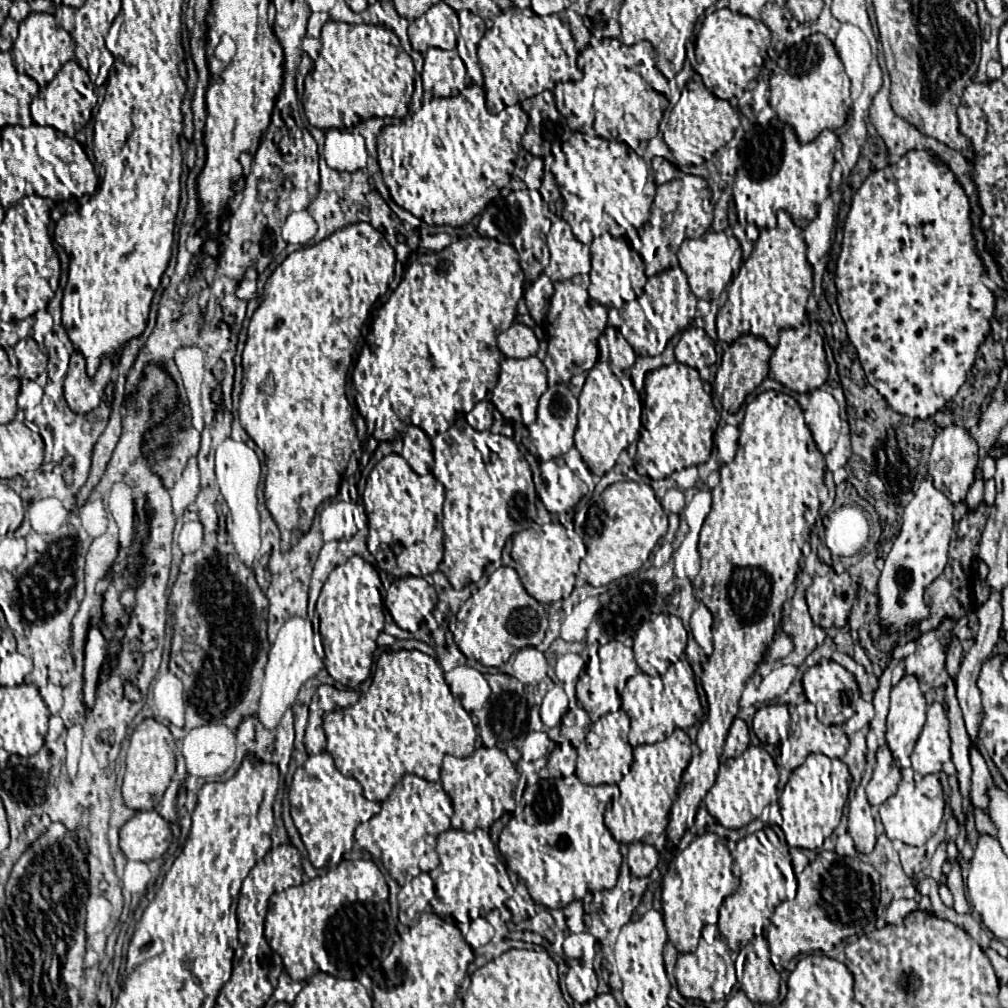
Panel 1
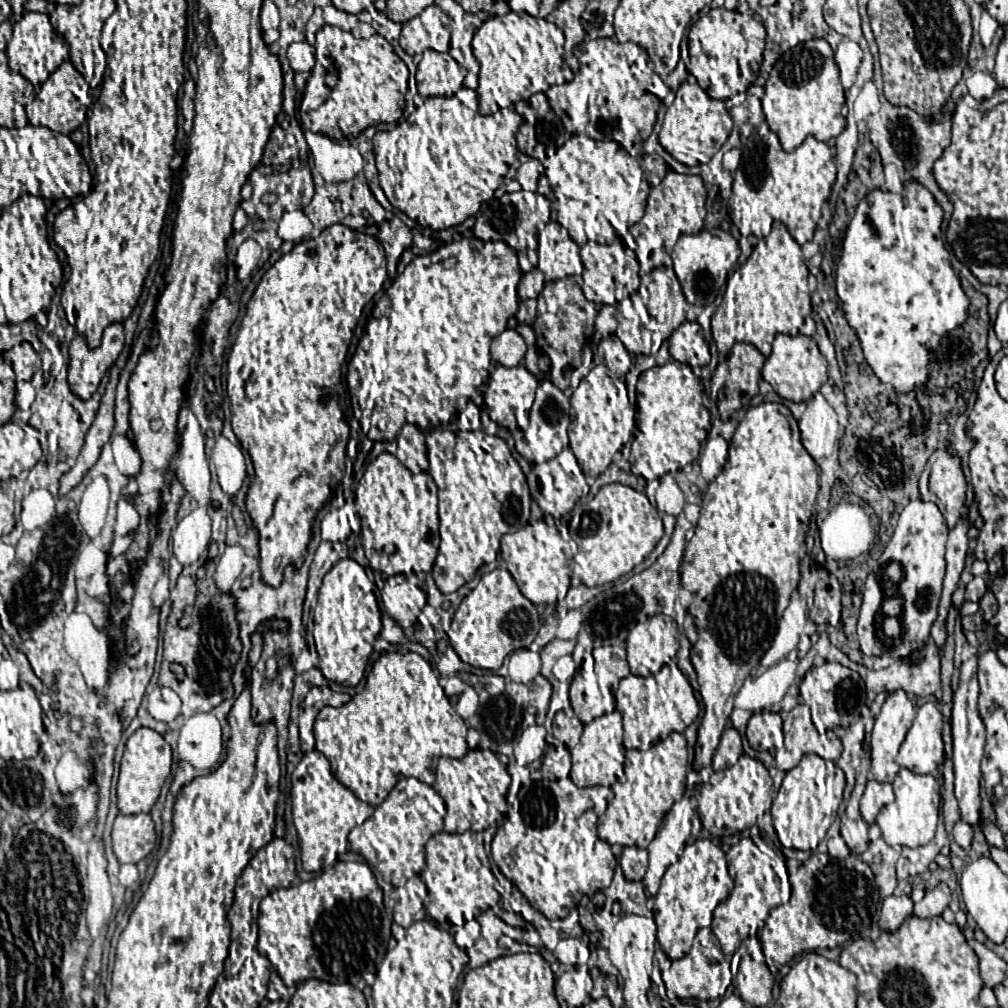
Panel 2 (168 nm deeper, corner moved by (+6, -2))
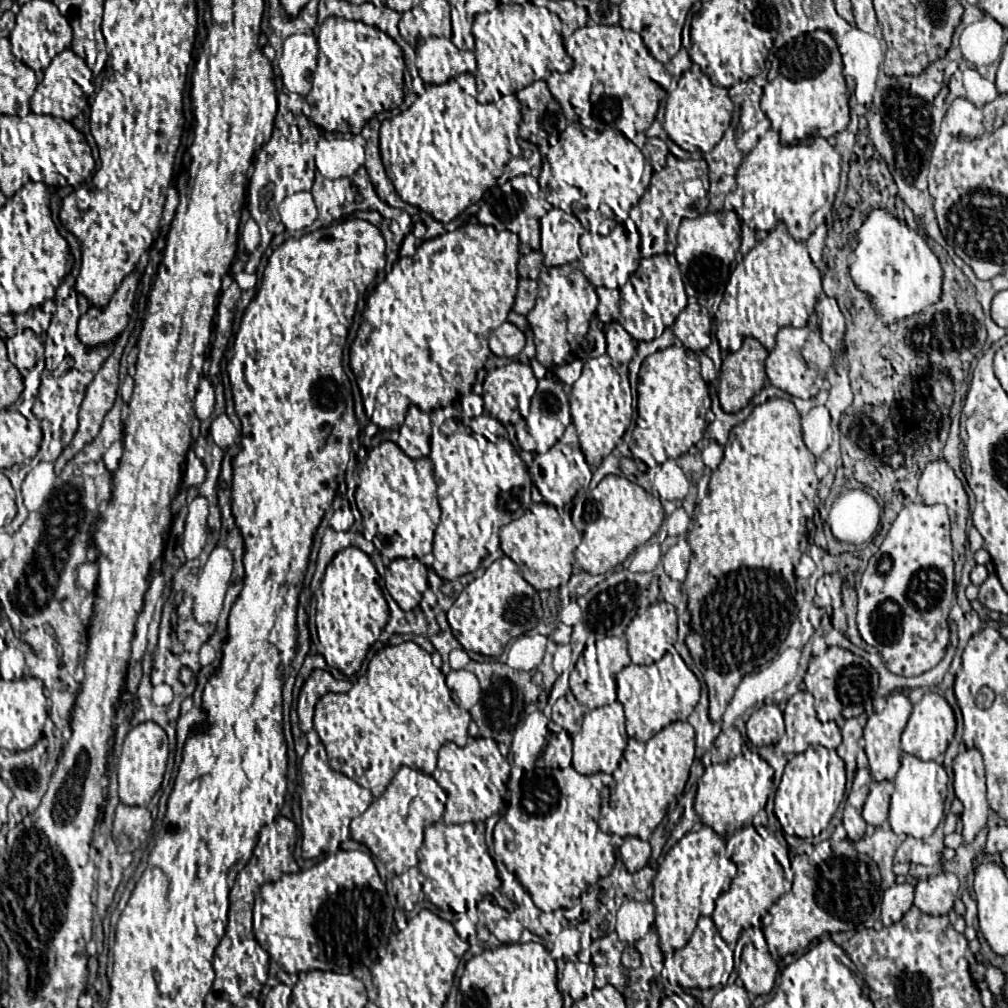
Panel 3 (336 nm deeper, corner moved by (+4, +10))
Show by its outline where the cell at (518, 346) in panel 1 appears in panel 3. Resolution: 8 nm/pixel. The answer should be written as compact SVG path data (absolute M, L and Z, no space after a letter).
M503 323L489 337L489 349L497 357L515 357L525 347L525 335L513 323Z

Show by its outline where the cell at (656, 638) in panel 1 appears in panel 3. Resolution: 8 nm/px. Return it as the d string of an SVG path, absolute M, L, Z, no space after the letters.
M665 601L655 603L645 613L637 615L625 631L631 661L637 665L652 665L662 659L666 653L674 651L674 643L677 640L677 620L675 607Z

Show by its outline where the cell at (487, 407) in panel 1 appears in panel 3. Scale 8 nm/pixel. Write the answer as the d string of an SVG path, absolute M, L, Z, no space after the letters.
M475 393L462 396L460 399L461 413L464 419L480 416L484 413L484 401L482 396Z

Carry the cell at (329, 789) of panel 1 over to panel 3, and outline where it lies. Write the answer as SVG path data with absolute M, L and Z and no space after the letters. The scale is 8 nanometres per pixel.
M317 743L309 747L301 759L301 849L303 859L315 859L334 854L342 842L350 837L350 823L361 815L373 801L369 789L357 785L353 779L337 773L329 767L325 747Z

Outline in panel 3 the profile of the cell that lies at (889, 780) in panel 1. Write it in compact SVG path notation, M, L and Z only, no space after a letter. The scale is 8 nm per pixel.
M885 781L885 783L871 783L871 793L863 805L863 819L873 825L879 827L887 821L889 817L889 797L893 793L893 783Z

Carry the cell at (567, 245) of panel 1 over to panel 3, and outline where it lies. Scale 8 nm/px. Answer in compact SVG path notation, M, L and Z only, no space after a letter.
M551 209L543 219L541 219L541 253L545 255L545 265L547 267L557 267L565 265L571 261L577 261L581 257L579 251L579 237L585 229L579 223L579 219L571 213L565 213L561 209Z

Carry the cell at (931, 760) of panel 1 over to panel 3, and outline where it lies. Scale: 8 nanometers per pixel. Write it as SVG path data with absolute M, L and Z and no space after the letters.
M927 691L923 699L913 705L913 713L901 735L901 749L923 761L931 761L937 759L941 753L945 753L947 745L953 741L953 735L955 735L955 715L951 705L939 693Z

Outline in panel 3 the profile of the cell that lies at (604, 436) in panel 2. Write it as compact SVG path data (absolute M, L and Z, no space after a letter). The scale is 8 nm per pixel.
M607 350L601 357L595 357L595 359L589 359L585 365L583 365L583 373L581 377L573 383L573 391L571 391L571 397L569 397L569 403L571 403L571 417L573 417L573 425L577 427L577 435L579 435L579 441L581 441L581 451L587 459L589 465L597 467L617 445L617 441L623 437L625 429L628 429L633 414L632 406L633 398L631 394L631 388L628 378L628 365L627 365L627 377L623 379L613 363L611 363L611 357L607 357Z

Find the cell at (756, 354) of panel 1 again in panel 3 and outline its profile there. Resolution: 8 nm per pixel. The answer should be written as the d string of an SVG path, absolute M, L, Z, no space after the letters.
M745 339L737 353L729 353L722 361L717 380L721 409L727 413L741 411L765 383L767 349L757 339Z

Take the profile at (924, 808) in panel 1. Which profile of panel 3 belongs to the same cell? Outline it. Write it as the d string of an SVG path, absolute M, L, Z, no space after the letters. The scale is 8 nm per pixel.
M903 755L901 769L893 781L895 791L891 795L889 825L897 835L911 835L925 839L933 835L939 821L943 819L945 799L947 799L947 773L943 765L935 761L921 761L913 755Z

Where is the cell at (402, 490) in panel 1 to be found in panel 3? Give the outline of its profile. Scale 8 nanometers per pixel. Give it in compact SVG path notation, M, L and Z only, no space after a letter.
M383 441L369 453L363 469L359 471L355 501L362 514L364 528L375 531L374 535L381 541L381 555L389 559L421 559L431 553L433 533L439 523L439 503L433 465L427 457L413 461L393 441Z

